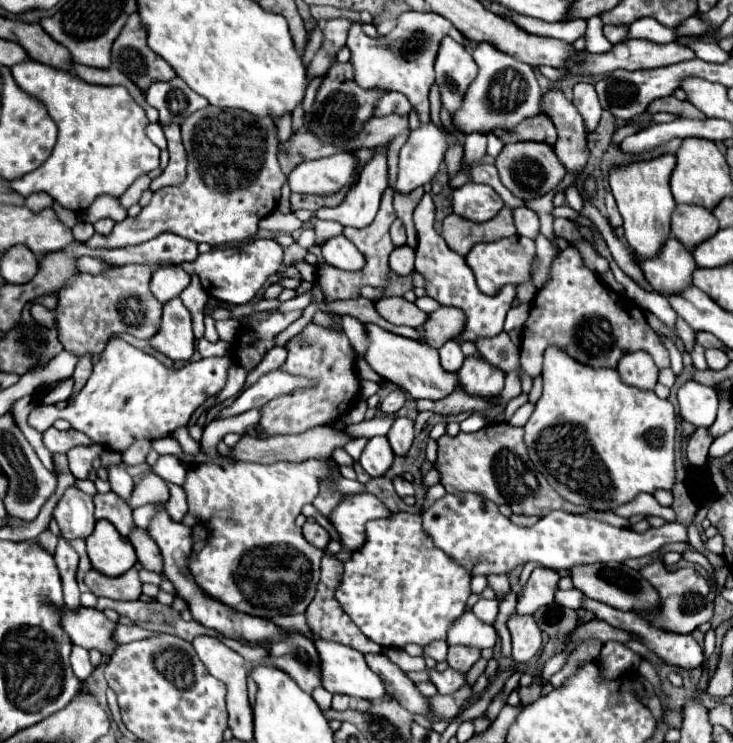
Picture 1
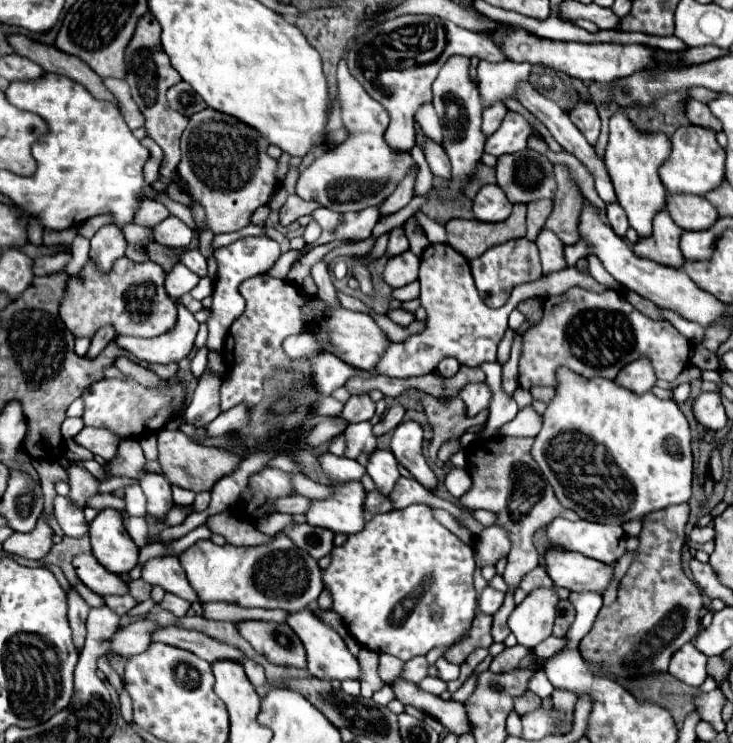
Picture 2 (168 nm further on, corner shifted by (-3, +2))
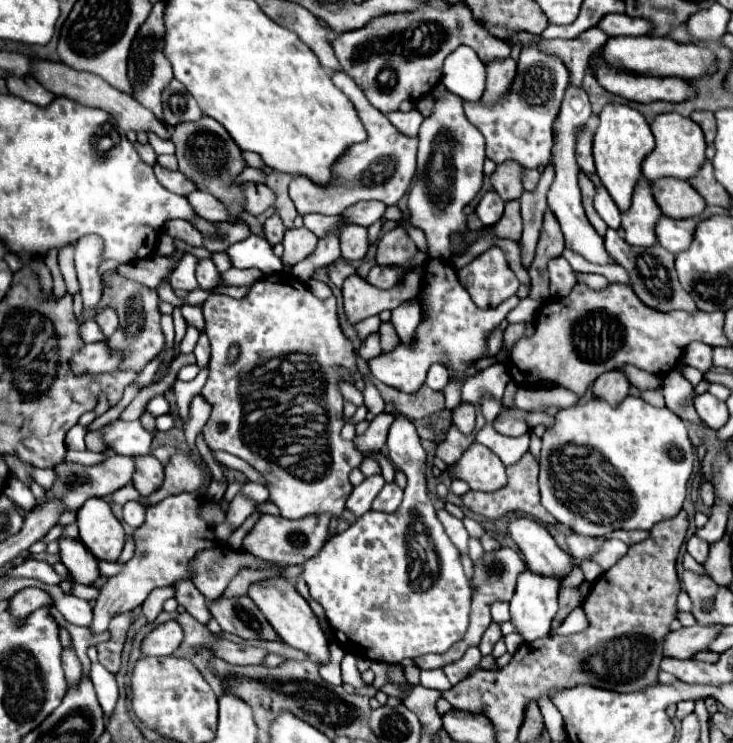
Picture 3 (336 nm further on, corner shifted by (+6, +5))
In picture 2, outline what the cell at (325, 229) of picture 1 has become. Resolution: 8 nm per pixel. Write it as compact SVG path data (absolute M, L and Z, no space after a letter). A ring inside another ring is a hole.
M290 250L282 254L267 274L274 278L285 279L297 255L299 255L298 250Z

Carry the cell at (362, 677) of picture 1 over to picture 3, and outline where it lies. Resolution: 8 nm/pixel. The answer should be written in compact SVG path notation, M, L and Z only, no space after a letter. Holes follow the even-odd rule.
M272 578L262 586L252 584L250 590L248 590L248 596L256 602L256 606L262 610L262 614L268 618L272 628L278 632L278 636L286 644L290 644L292 648L304 652L306 656L310 656L318 664L328 664L330 662L330 642L328 642L316 614L312 612L308 602L296 592L292 582L288 582L284 578L280 578L280 580Z

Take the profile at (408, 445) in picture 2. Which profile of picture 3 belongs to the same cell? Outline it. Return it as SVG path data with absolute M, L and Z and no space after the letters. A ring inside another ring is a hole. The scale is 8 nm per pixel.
M396 416L388 432L386 446L392 464L408 476L404 502L390 514L368 510L348 530L330 536L322 550L304 564L302 578L310 588L310 596L322 604L330 628L344 650L360 658L396 664L404 658L416 658L428 652L446 652L454 642L458 642L468 628L472 588L464 576L458 548L450 542L428 498L426 452L414 424L404 416Z

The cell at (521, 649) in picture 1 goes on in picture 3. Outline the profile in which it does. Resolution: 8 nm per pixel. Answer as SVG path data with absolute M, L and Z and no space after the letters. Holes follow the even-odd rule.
M526 570L518 576L518 586L516 586L514 598L510 600L510 622L526 642L548 636L552 618L558 610L558 586L560 586L560 580L544 578L530 570Z

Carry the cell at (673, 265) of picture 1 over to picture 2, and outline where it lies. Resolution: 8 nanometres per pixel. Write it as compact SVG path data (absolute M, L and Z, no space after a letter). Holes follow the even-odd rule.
M663 209L653 217L651 235L639 237L633 251L635 251L635 255L651 259L659 265L669 265L673 269L679 269L685 263L685 259L679 251L681 233L683 231L673 223L669 213Z

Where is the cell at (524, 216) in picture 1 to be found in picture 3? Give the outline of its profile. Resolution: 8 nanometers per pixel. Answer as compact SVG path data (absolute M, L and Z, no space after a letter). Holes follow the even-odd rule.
M556 256L548 262L548 272L550 272L550 294L552 296L566 296L576 284L574 270L562 256Z

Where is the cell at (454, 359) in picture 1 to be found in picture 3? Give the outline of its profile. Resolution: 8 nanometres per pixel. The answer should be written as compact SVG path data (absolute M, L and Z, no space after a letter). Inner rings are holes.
M432 364L432 368L428 370L428 376L426 376L426 384L432 390L444 390L446 382L448 382L448 370L442 364Z

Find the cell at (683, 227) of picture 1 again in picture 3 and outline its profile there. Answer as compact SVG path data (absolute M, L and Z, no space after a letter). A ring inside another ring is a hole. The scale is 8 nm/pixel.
M656 180L652 194L662 214L668 218L696 218L704 212L704 198L684 180Z

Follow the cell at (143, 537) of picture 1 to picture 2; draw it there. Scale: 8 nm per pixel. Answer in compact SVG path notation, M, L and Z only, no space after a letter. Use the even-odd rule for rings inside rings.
M155 557L149 559L143 565L143 579L149 585L159 585L163 587L167 593L179 595L181 599L187 599L189 603L197 603L199 597L193 591L193 587L189 585L185 571L179 563L177 557Z

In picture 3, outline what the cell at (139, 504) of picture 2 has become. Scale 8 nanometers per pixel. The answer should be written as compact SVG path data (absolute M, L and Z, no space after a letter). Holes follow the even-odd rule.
M126 502L124 504L124 522L132 528L138 528L144 522L144 506L138 502Z

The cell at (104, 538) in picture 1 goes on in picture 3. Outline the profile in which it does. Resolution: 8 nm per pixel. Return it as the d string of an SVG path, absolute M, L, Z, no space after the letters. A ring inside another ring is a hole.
M90 498L84 502L78 510L78 528L80 540L98 560L116 562L120 558L126 534L104 498Z

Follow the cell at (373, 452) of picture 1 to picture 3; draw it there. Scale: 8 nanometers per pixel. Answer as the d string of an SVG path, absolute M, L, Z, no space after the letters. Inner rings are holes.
M376 474L376 476L370 476L366 478L360 486L356 486L346 502L346 508L352 510L356 516L362 516L364 512L370 510L370 504L372 500L376 498L376 494L380 492L380 488L386 484L384 476L382 474Z

